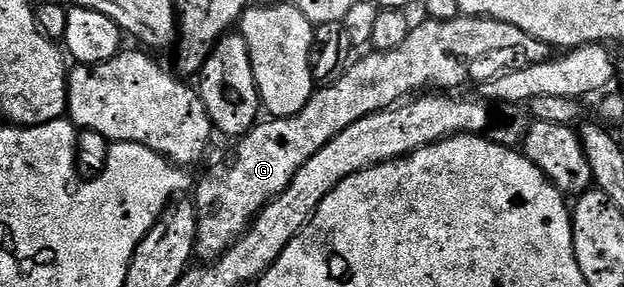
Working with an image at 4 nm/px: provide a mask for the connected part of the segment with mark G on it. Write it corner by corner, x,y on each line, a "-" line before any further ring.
460,16
455,19
432,19
417,22
409,35
397,48
389,51
374,49
366,58
358,57
345,71
345,75
335,84
322,86
313,95
313,99
301,109
293,118
273,118
272,120
258,121
257,125
240,139
237,146
237,155
233,162
226,166
217,166
209,170
201,178
197,186
197,248
196,257
202,263
208,264
217,261
221,255
228,252
229,247
253,225
254,219
261,213
262,208
278,198
291,180
320,150
335,140
343,128
351,128
355,120
363,120
363,116
374,114
377,110
388,110
402,100
424,91
428,82
437,78
438,87
445,88
448,82
453,82
461,74
461,62
473,62
476,58
485,58
488,54
509,54
518,50
526,63
548,62
555,54
554,47
543,40
532,38
523,28
515,28
515,24
507,24
507,20
494,18
478,18
476,16

